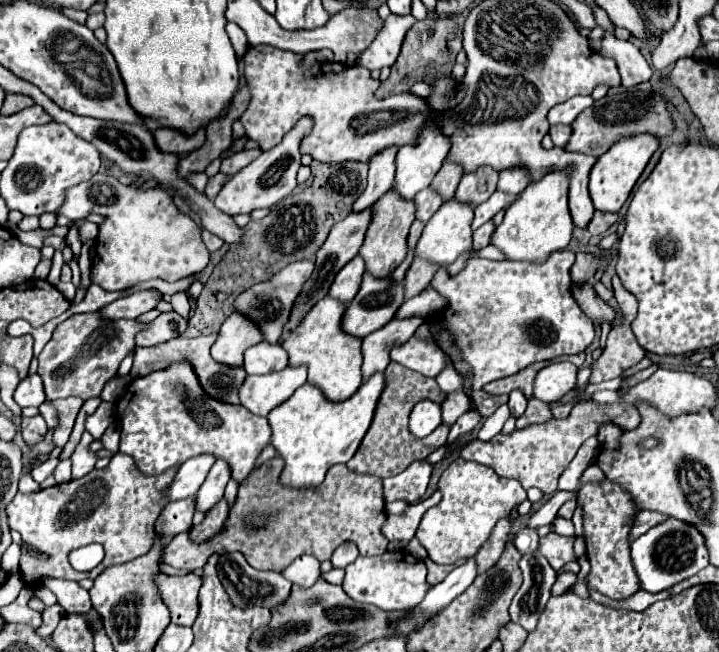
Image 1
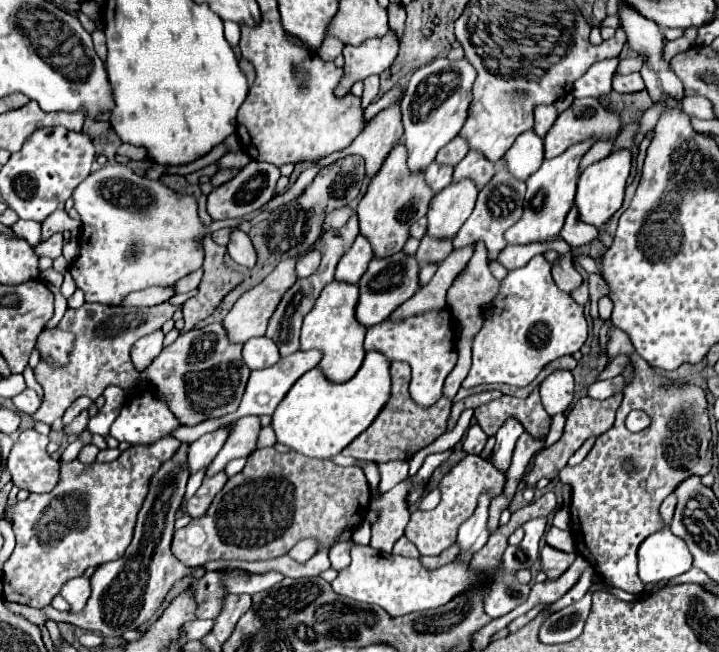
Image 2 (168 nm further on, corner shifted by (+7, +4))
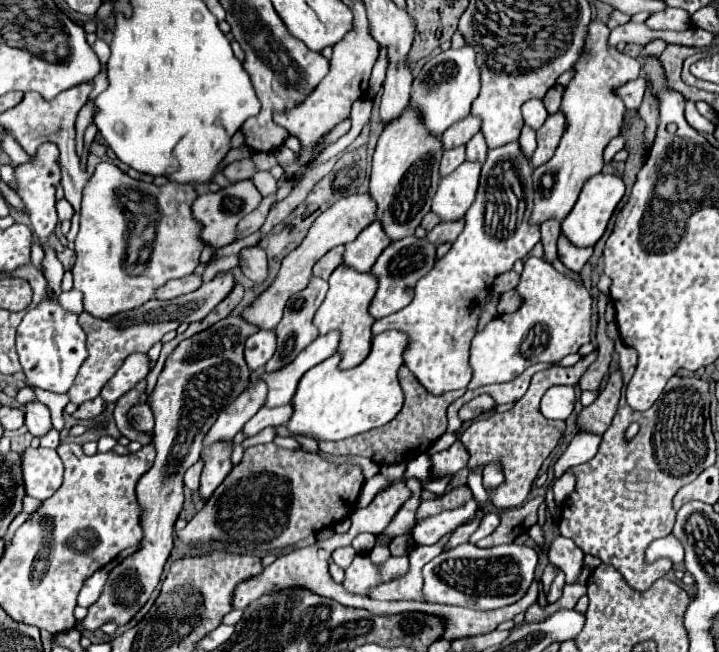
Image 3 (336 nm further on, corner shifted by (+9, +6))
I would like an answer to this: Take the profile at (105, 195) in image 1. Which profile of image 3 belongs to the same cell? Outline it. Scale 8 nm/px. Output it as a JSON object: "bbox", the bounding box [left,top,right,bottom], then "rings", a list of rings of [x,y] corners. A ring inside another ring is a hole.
{"bbox":[72,161,204,319],"rings":[[[102,161],[96,167],[82,199],[82,221],[76,237],[76,265],[72,269],[74,289],[84,295],[86,313],[98,319],[110,319],[122,311],[138,309],[148,303],[156,289],[166,281],[194,273],[204,249],[198,241],[198,225],[190,211],[196,197],[198,195],[192,185],[166,183],[164,187],[156,187],[154,183],[130,179],[112,163]]]}

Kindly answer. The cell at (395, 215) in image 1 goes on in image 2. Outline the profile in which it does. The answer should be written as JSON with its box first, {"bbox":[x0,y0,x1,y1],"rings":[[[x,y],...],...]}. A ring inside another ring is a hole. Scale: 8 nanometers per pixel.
{"bbox":[356,145,434,259],"rings":[[[404,145],[396,147],[396,151],[392,151],[392,155],[388,155],[388,159],[384,161],[380,175],[376,175],[376,179],[372,179],[372,183],[368,185],[368,191],[360,199],[356,209],[360,221],[360,233],[370,241],[376,259],[386,259],[402,251],[404,243],[410,237],[408,235],[410,223],[426,215],[432,197],[434,193],[432,189],[428,189],[424,175],[412,175],[412,171],[408,171]]]}

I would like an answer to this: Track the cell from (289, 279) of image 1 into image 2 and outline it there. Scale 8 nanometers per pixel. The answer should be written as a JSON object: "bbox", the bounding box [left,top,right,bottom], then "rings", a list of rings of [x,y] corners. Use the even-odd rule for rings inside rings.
{"bbox":[296,251,320,275],"rings":[[[316,251],[304,253],[296,261],[296,275],[310,275],[312,271],[316,271],[318,265],[320,265],[320,253],[316,253]]]}

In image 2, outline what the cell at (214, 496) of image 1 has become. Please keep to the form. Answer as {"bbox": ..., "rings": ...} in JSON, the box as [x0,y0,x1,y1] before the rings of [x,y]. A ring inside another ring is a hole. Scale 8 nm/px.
{"bbox":[206,417,260,477],"rings":[[[242,417],[242,419],[238,419],[236,425],[234,425],[234,431],[230,431],[230,435],[228,435],[224,447],[212,459],[212,463],[208,465],[206,477],[212,477],[218,471],[224,471],[228,461],[232,461],[236,457],[248,457],[254,451],[258,429],[260,429],[258,417]]]}

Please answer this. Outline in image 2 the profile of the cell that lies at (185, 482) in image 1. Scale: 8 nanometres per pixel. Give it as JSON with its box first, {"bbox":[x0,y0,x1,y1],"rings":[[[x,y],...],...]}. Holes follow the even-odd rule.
{"bbox":[186,429,228,475],"rings":[[[218,429],[214,433],[202,435],[200,439],[192,441],[188,445],[186,463],[188,463],[190,475],[194,475],[196,471],[204,469],[216,457],[216,451],[220,451],[220,447],[224,445],[224,439],[226,437],[228,437],[228,429]]]}

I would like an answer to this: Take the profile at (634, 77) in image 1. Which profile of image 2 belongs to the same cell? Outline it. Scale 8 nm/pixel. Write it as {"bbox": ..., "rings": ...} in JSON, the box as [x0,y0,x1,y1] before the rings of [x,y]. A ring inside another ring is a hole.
{"bbox":[612,73,644,93],"rings":[[[614,73],[612,87],[614,87],[614,91],[618,91],[618,93],[632,93],[632,91],[644,89],[644,79],[642,79],[640,73],[630,73],[630,75]]]}

